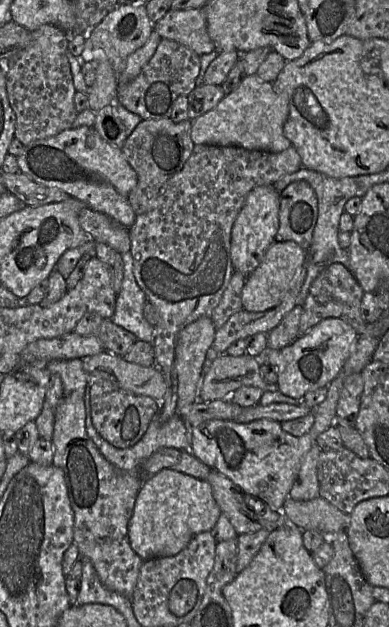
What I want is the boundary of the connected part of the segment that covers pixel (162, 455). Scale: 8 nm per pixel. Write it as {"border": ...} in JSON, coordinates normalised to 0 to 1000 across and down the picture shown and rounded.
{"border":[[[414,715],[360,742],[362,753],[375,759],[391,759],[419,748],[460,751],[514,766],[530,766],[545,750],[494,722],[452,715]]]}

